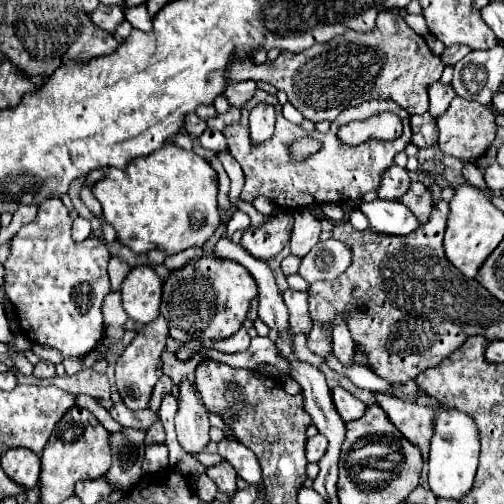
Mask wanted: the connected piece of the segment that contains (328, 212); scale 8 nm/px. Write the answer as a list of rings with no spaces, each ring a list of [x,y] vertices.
[[[323,204],[321,210],[323,210],[323,214],[325,214],[329,220],[335,220],[335,222],[343,220],[343,216],[345,216],[345,212],[343,212],[343,208],[341,208],[339,204]]]

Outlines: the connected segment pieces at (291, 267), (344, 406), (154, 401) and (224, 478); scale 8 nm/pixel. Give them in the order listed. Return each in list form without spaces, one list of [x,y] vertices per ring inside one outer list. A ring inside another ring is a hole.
[[[287,256],[287,258],[281,262],[281,272],[283,272],[285,276],[295,274],[295,272],[299,270],[299,262],[301,262],[301,258],[297,258],[297,256]]]
[[[333,388],[333,402],[335,402],[335,408],[339,412],[339,416],[345,420],[345,422],[351,422],[351,420],[359,420],[363,418],[363,412],[365,412],[365,404],[361,400],[357,400],[355,396],[351,396],[347,390],[343,388]]]
[[[161,376],[159,378],[159,382],[155,384],[155,388],[153,388],[153,394],[151,394],[151,400],[149,400],[149,410],[153,410],[153,412],[157,412],[159,410],[159,404],[161,404],[161,400],[163,400],[163,396],[167,396],[167,392],[171,392],[171,380],[167,378],[167,376]]]
[[[223,462],[219,466],[213,466],[213,468],[207,468],[207,476],[217,484],[217,488],[227,496],[231,498],[239,488],[235,484],[235,478],[237,478],[237,472],[235,468],[229,464],[229,462]]]

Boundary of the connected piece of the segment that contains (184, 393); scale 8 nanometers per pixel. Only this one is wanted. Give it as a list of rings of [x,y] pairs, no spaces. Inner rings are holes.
[[[185,378],[181,382],[179,410],[175,416],[177,440],[187,454],[201,454],[209,444],[209,418],[203,402],[197,398],[193,384]]]

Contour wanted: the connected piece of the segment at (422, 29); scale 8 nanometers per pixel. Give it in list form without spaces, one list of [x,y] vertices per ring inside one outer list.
[[[405,14],[405,22],[409,24],[409,28],[411,30],[415,30],[419,36],[427,36],[429,34],[429,28],[427,28],[427,24],[425,24],[425,18],[419,14],[419,16],[415,16],[415,14]]]

